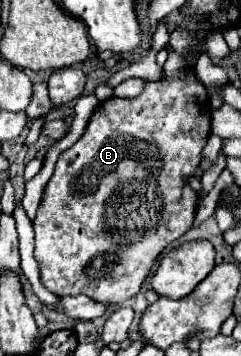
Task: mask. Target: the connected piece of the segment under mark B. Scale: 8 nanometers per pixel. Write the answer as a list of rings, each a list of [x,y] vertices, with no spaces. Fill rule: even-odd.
[[[170,53],[168,61],[164,65],[164,71],[168,75],[166,79],[156,81],[156,83],[148,83],[146,89],[134,99],[110,97],[110,99],[102,101],[94,109],[92,117],[90,117],[90,121],[88,121],[88,125],[84,129],[84,135],[70,149],[60,153],[60,157],[56,161],[54,175],[50,177],[48,185],[44,187],[44,197],[42,197],[42,203],[38,207],[38,215],[36,215],[34,223],[32,223],[34,235],[36,235],[34,257],[36,257],[38,267],[40,267],[40,279],[42,279],[44,287],[50,293],[54,293],[58,297],[84,293],[90,299],[94,299],[98,303],[104,303],[104,305],[122,305],[126,299],[134,297],[140,291],[142,281],[148,277],[150,267],[152,267],[154,259],[162,253],[162,249],[166,245],[170,245],[172,241],[176,241],[178,237],[182,237],[192,227],[196,205],[198,205],[198,195],[196,195],[194,189],[190,189],[190,185],[186,185],[186,179],[196,173],[196,169],[200,165],[200,151],[202,151],[202,147],[204,147],[204,143],[206,143],[206,139],[210,135],[210,103],[208,103],[206,87],[194,75],[182,79],[182,69],[184,67],[186,67],[184,57],[180,57],[178,53]]]

